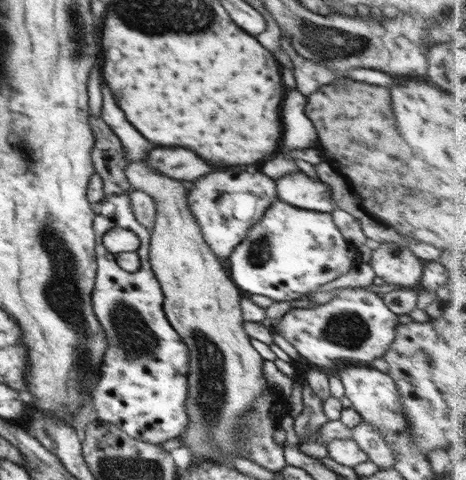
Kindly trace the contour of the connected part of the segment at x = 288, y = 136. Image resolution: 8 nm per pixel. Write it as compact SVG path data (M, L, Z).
M291 89L283 103L283 151L285 149L313 148L318 133L305 111L307 97Z

